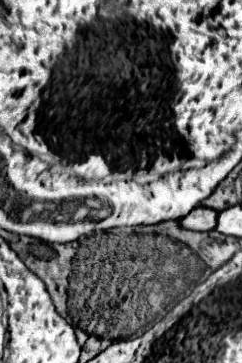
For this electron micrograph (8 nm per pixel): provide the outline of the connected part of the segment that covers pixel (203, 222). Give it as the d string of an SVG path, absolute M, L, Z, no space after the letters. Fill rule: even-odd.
M198 207L194 213L190 213L190 217L184 217L180 225L194 231L212 231L218 225L218 211L210 207Z

